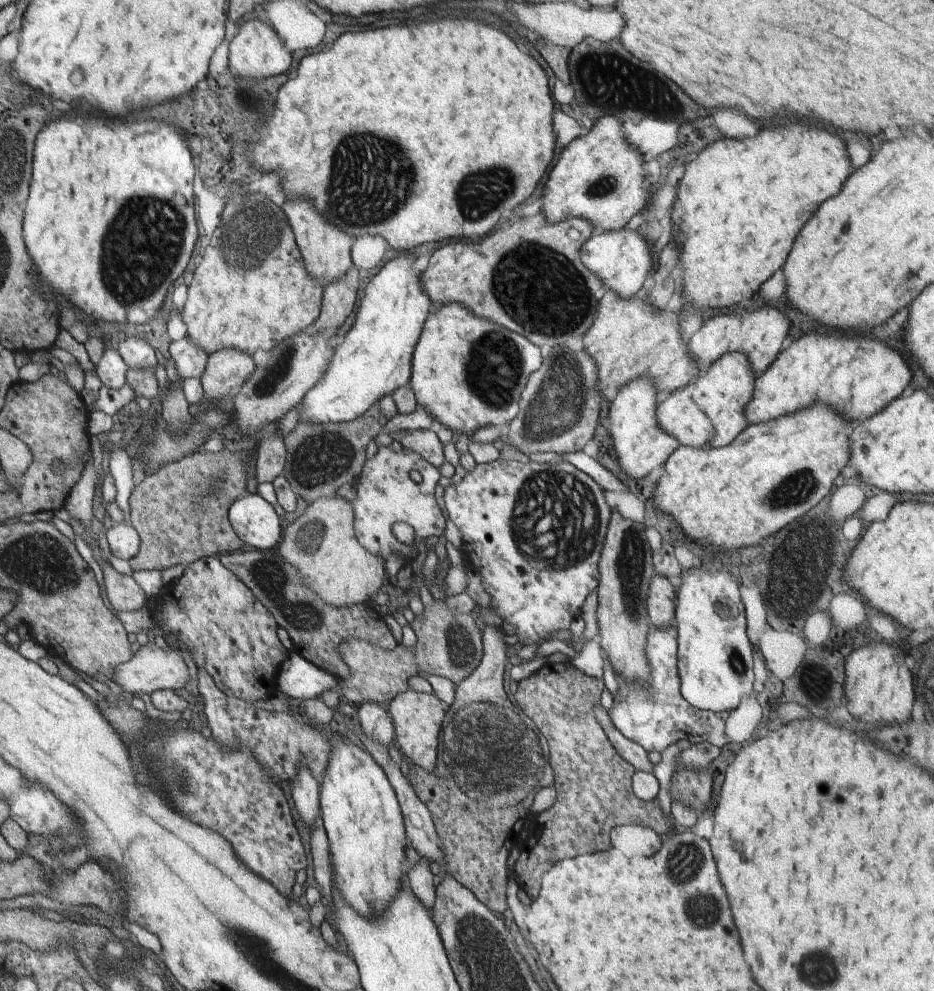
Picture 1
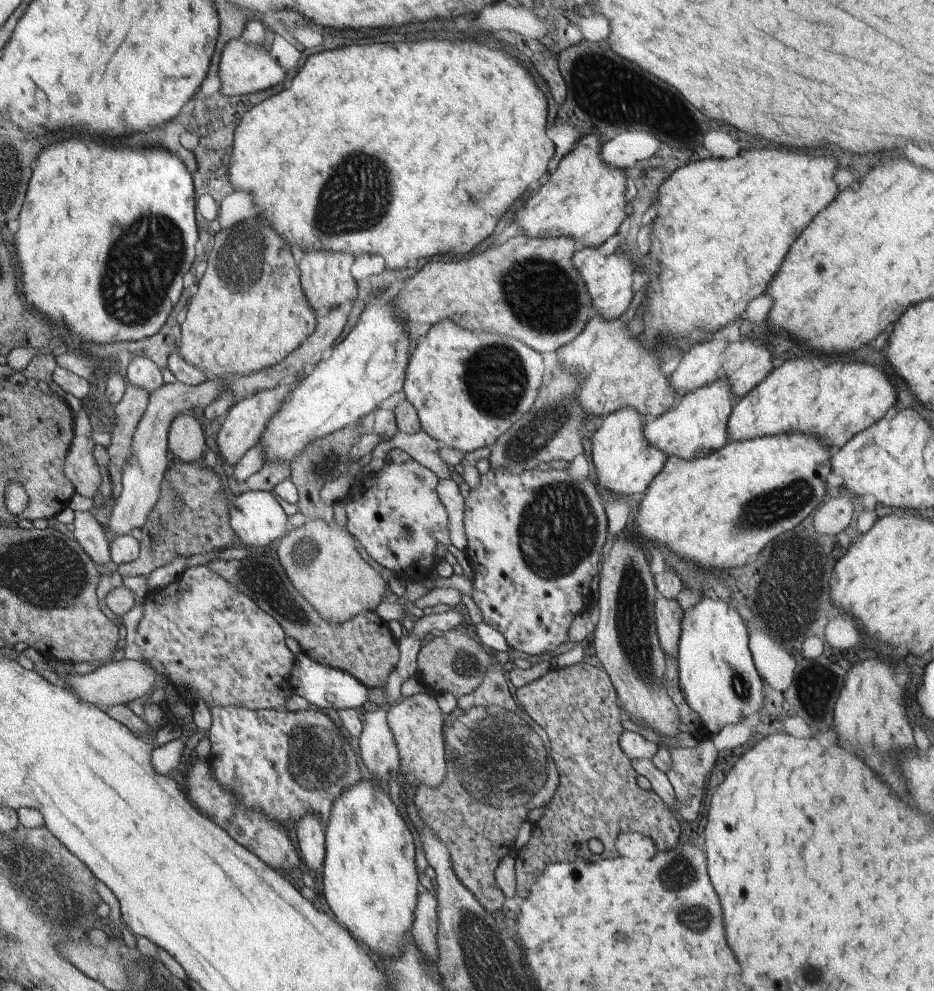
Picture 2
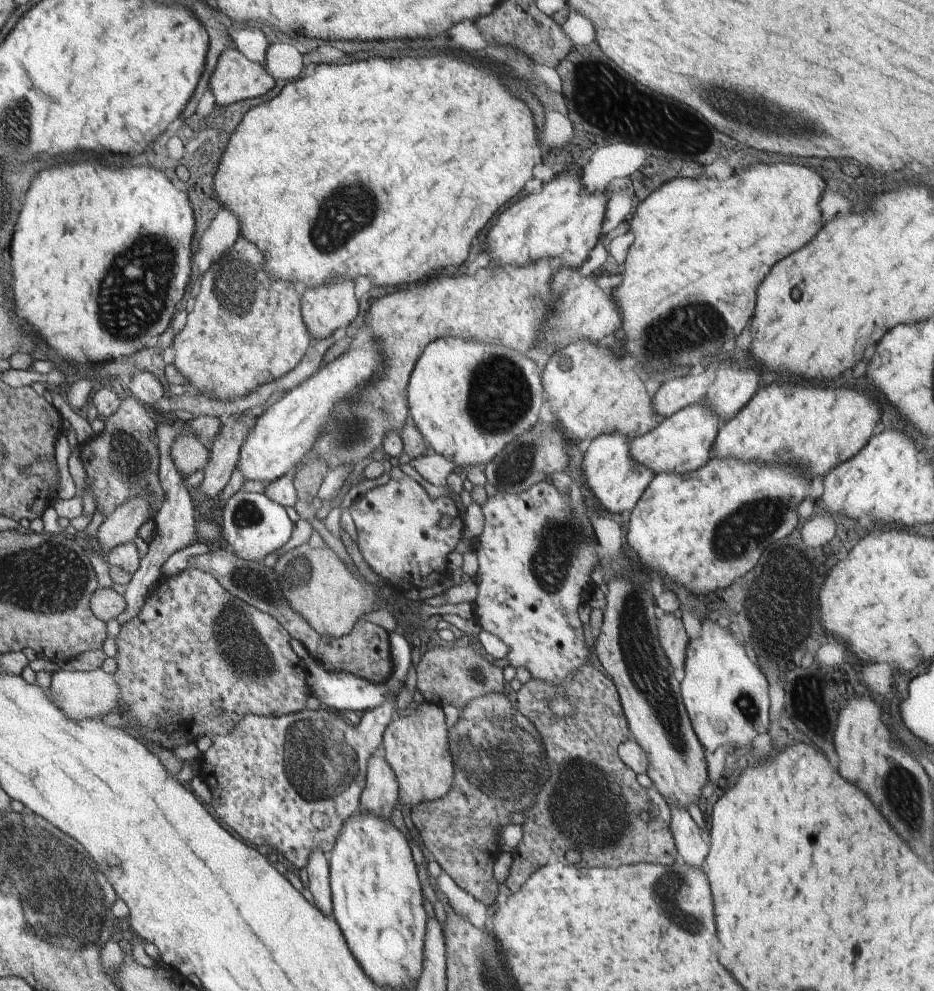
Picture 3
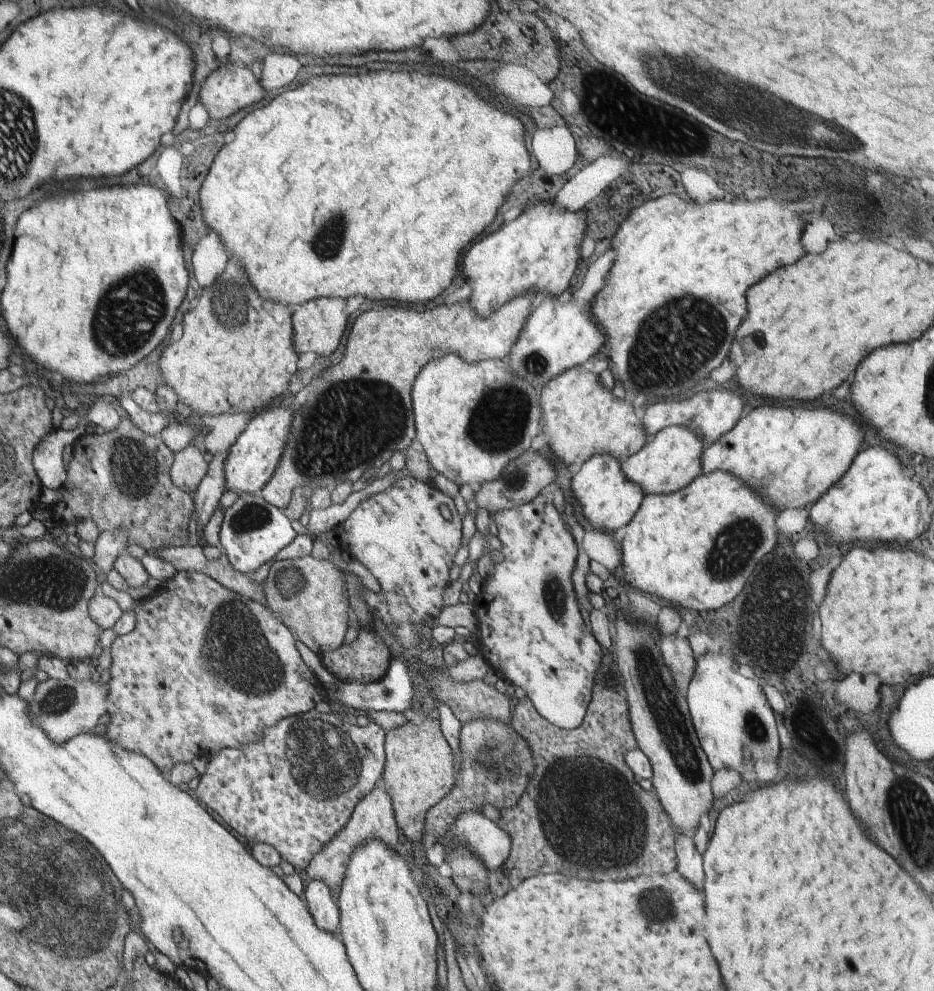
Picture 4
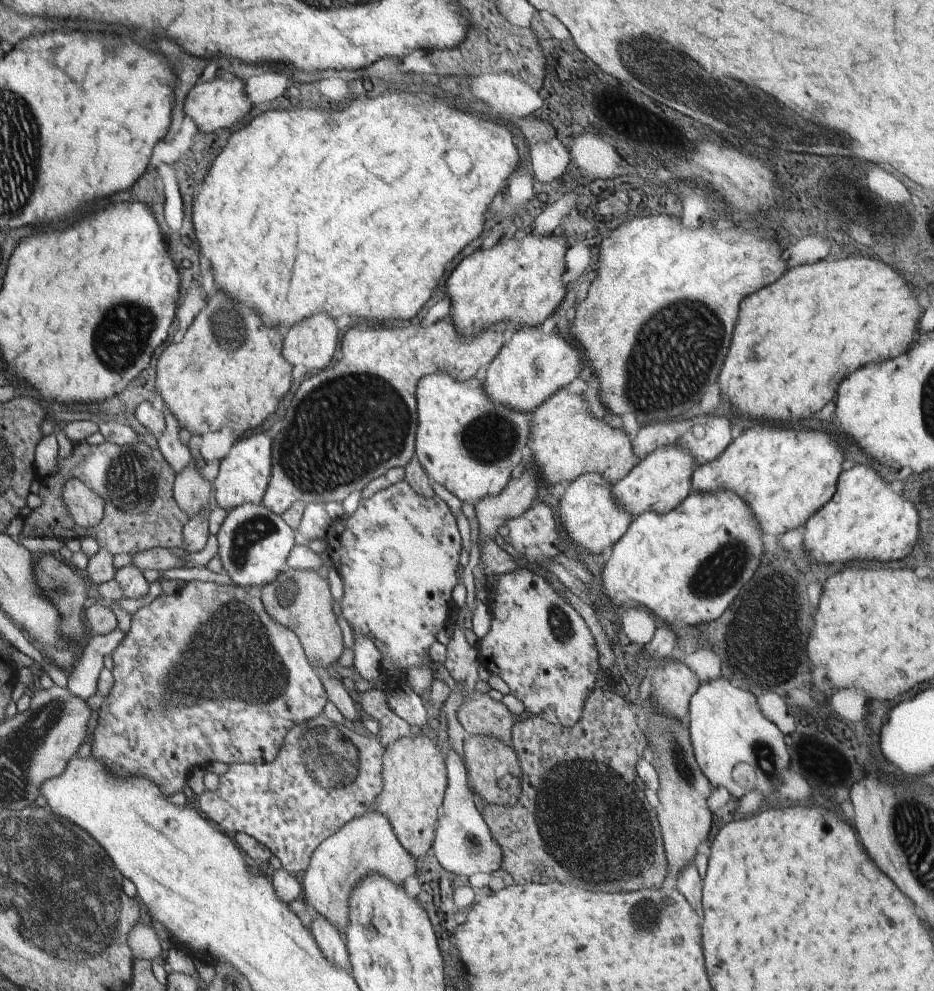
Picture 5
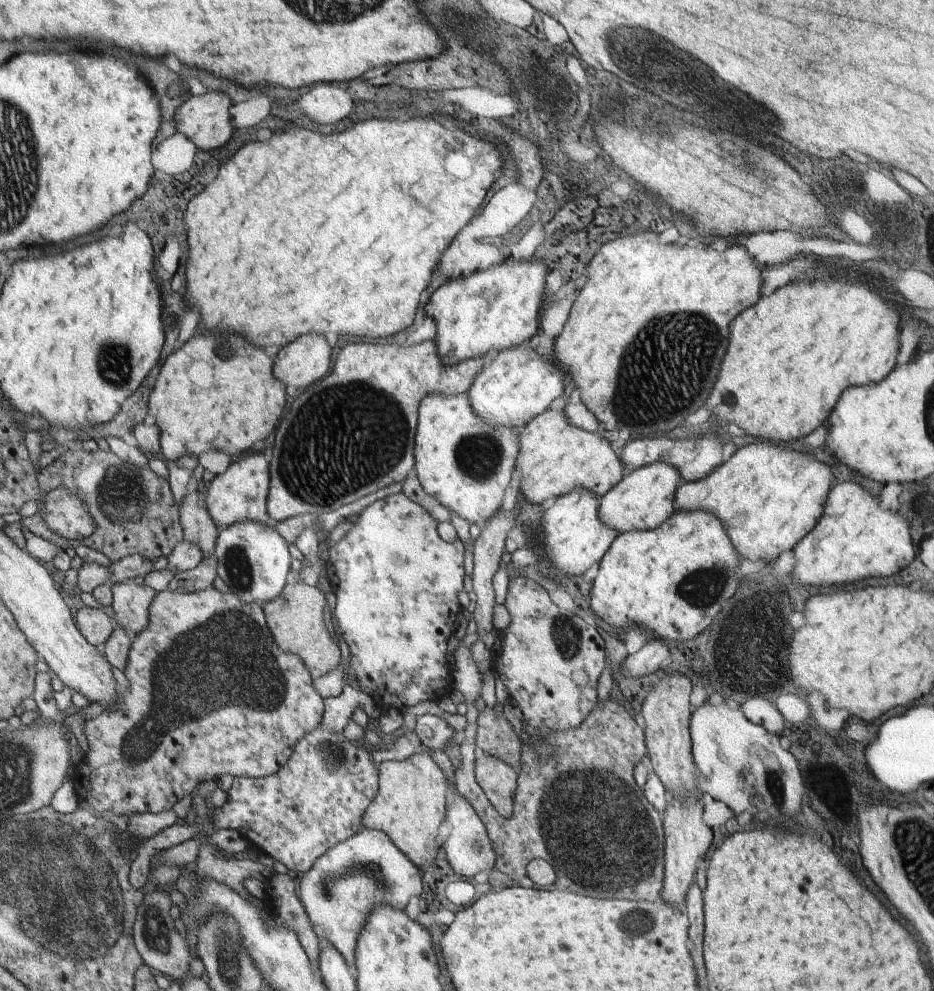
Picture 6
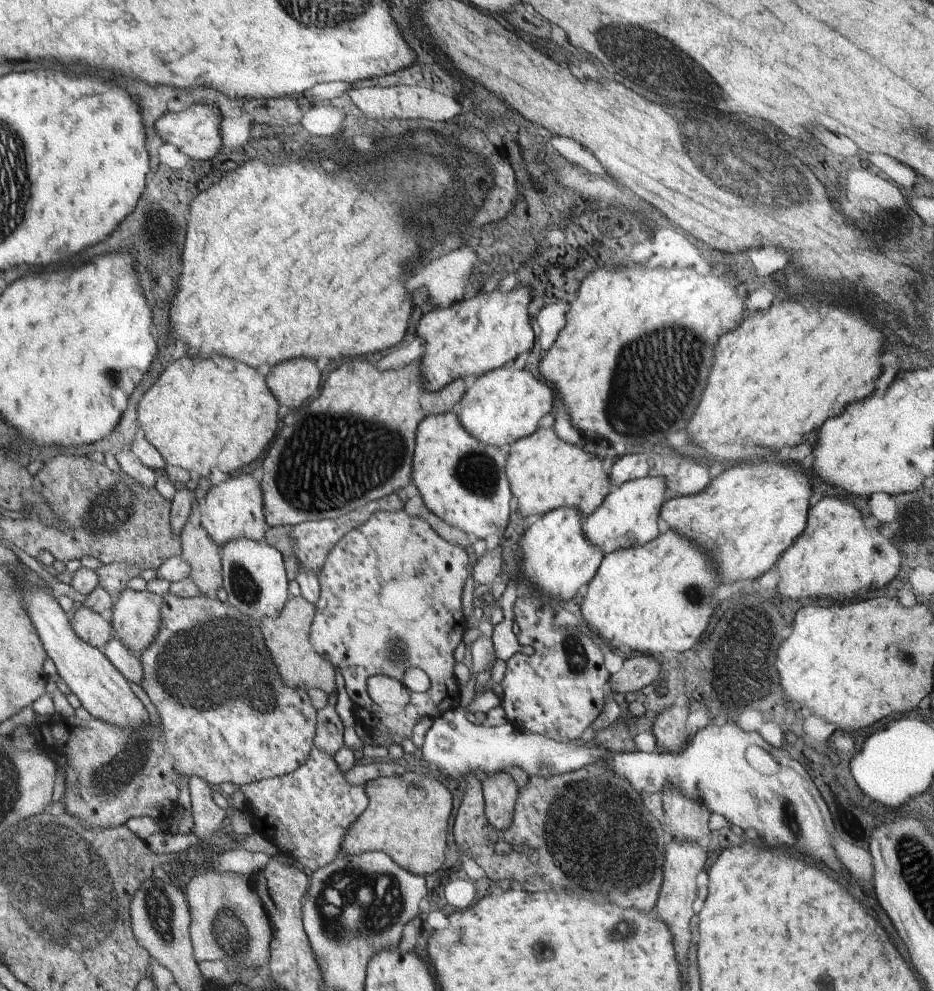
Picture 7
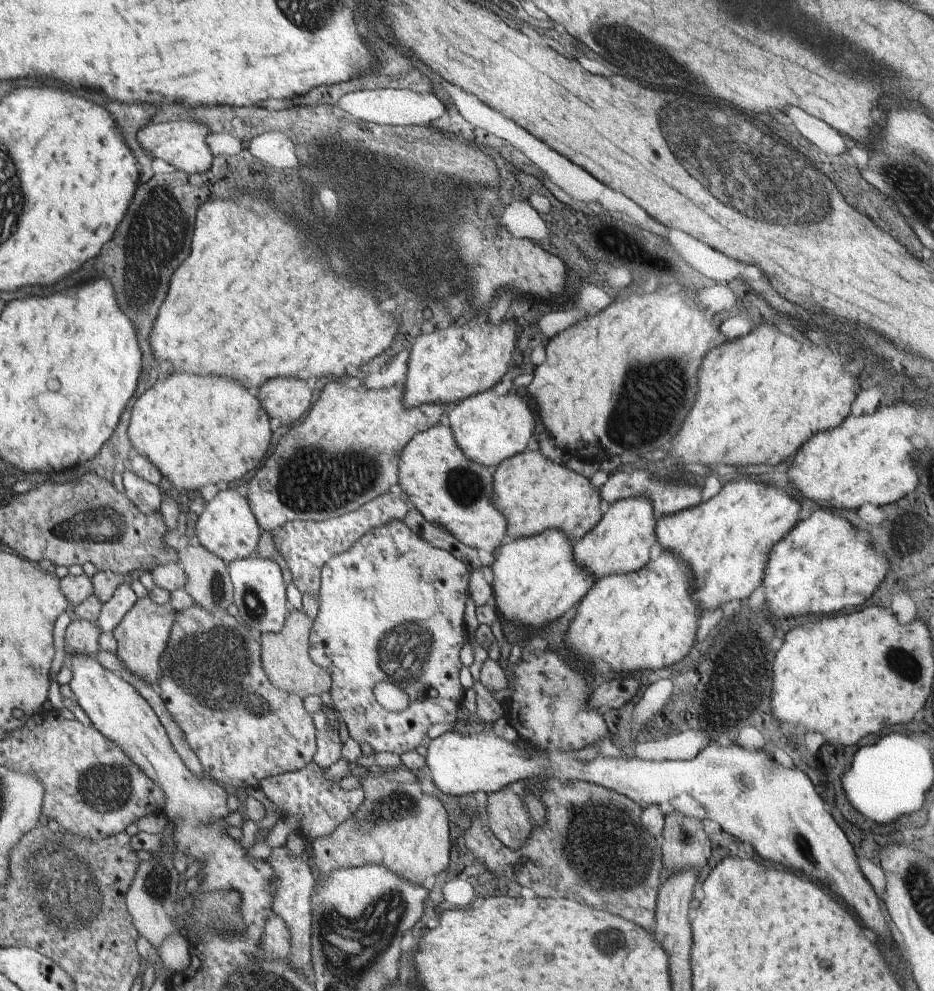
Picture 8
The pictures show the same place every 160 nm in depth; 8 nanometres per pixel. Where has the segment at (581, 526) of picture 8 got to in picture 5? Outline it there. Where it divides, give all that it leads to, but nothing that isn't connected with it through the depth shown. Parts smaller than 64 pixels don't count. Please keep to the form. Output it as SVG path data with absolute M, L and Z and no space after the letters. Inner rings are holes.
M567 387L561 388L538 408L535 408L530 414L530 418L531 433L528 446L533 453L531 465L538 470L544 488L547 488L549 484L571 483L584 473L598 473L613 484L624 478L634 468L634 465L637 465L640 461L634 454L630 438L622 432L622 428L612 428L602 419L598 420L595 416L592 416L583 396L569 394Z

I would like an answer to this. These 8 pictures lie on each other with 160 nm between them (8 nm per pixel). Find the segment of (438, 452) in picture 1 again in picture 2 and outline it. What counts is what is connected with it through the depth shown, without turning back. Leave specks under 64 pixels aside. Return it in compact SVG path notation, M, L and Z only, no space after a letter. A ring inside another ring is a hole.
M423 430L407 435L399 432L392 440L382 440L371 450L373 458L386 459L393 448L400 448L409 454L419 465L429 468L438 478L450 479L448 465L438 455L438 441Z

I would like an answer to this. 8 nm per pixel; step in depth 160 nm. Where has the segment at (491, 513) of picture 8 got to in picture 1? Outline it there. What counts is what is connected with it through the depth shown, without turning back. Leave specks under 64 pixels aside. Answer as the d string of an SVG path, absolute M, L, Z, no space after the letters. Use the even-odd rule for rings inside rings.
M452 303L432 310L425 320L412 357L409 385L418 405L428 411L436 427L442 425L450 428L454 437L467 434L471 438L481 426L503 428L516 418L522 391L530 375L542 365L540 347L530 344L524 336L502 328L501 324L477 317L461 304Z

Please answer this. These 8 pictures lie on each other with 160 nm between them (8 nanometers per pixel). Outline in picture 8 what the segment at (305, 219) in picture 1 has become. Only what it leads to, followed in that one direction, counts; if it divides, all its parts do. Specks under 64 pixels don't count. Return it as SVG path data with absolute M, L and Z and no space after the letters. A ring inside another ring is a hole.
M275 378L266 381L256 392L257 399L261 407L266 410L266 414L272 420L278 418L280 424L292 426L298 418L302 418L312 402L312 390L308 387L306 381L300 379Z

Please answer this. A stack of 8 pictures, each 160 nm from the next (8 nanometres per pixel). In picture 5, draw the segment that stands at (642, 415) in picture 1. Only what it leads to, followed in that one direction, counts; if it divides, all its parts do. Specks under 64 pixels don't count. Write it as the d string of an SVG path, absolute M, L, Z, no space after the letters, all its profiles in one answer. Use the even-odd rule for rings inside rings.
M584 473L565 489L564 495L559 500L558 521L567 542L576 542L588 553L602 554L608 546L612 546L626 534L634 517L614 502L611 486L612 483L598 473Z

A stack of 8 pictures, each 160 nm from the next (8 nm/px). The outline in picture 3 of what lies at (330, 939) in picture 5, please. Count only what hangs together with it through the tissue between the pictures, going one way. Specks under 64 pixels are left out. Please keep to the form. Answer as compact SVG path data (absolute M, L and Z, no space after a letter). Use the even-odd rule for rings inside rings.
M322 851L311 853L304 870L309 878L306 886L308 886L308 890L310 890L314 897L315 907L320 909L326 916L332 916L333 902L328 855Z

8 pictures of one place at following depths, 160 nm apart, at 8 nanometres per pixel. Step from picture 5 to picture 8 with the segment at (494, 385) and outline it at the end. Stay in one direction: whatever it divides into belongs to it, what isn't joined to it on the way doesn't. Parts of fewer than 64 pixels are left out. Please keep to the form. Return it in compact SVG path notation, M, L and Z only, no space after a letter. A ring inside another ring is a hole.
M490 389L448 408L444 422L451 428L457 448L467 459L492 468L526 450L534 432L532 410L528 402L516 394L498 396L494 389Z

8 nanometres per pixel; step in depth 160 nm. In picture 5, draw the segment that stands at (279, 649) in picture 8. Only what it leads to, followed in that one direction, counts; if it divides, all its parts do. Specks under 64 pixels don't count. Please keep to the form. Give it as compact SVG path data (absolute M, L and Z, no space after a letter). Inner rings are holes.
M287 568L274 582L260 588L260 598L271 619L298 635L314 670L326 669L338 662L343 650L342 630L334 614L337 605L330 593L328 579L321 578L316 571Z

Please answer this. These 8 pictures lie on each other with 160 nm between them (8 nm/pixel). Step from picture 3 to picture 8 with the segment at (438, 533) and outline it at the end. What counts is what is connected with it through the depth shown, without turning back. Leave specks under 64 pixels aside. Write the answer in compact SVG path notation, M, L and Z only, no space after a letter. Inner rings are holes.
M393 521L387 525L380 527L374 527L369 530L357 543L354 543L353 547L350 547L347 551L342 552L340 555L333 556L321 570L321 587L319 592L319 610L317 617L313 620L313 627L309 636L309 655L319 667L322 667L326 672L330 673L331 682L331 697L334 701L335 710L340 712L342 720L347 724L350 735L354 740L358 742L368 742L372 747L374 753L380 751L388 751L389 753L396 753L402 756L405 752L416 751L418 746L422 745L424 737L427 736L428 729L434 724L455 724L458 721L458 706L461 705L463 699L464 688L460 683L458 675L460 669L463 667L462 660L460 660L460 650L462 646L469 641L467 636L467 629L464 622L464 609L466 608L466 602L468 602L469 592L469 576L471 570L461 561L458 560L451 552L444 549L434 548L431 544L428 544L422 537L414 534L403 521ZM404 624L404 628L408 632L416 632L422 640L430 642L430 652L428 652L428 660L424 662L424 668L422 669L422 676L418 678L415 683L408 686L409 705L401 711L391 711L384 708L373 694L374 684L376 682L388 682L386 674L382 672L380 668L380 658L378 658L378 644L382 642L384 634L388 630L392 630L394 626Z

